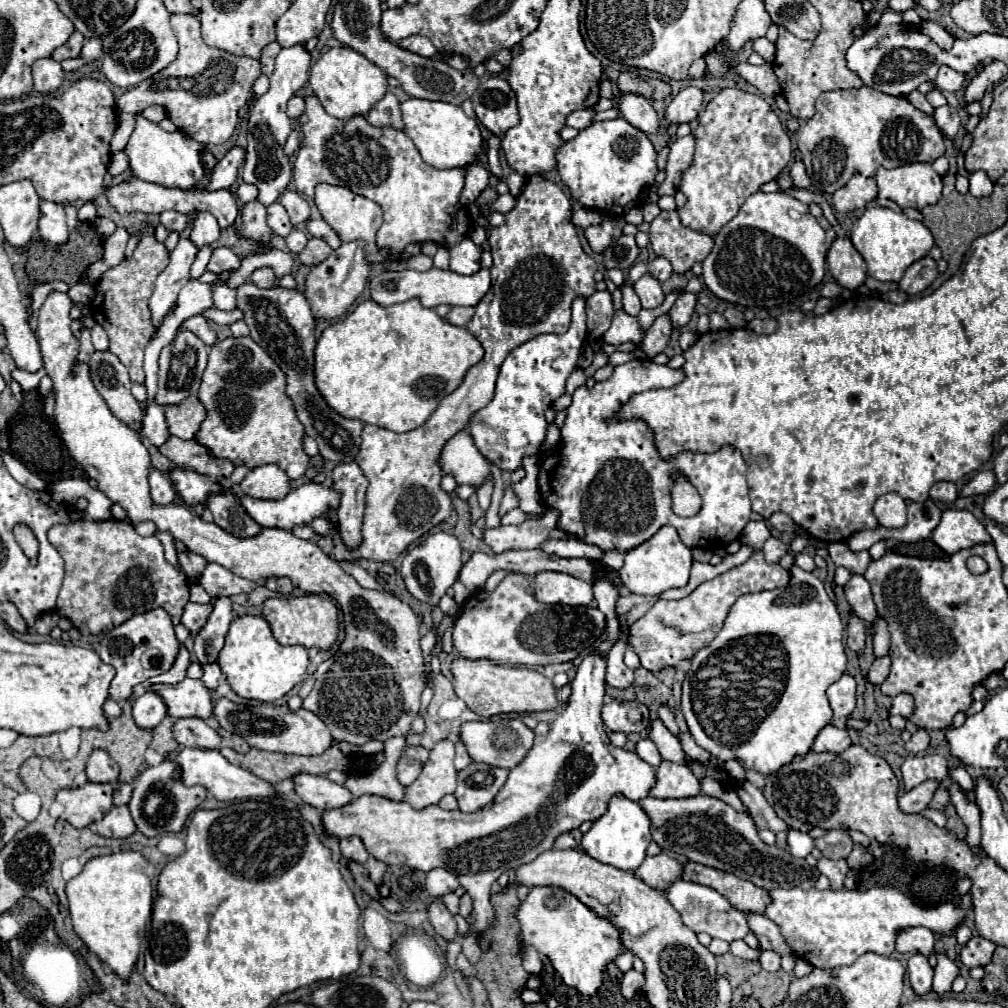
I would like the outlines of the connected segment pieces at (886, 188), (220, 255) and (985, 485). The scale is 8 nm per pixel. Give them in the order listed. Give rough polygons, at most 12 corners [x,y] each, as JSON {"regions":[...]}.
{"regions":[[[930,163],[876,173],[878,199],[924,209],[942,195]],[[216,247],[206,271],[236,271],[240,257],[228,247]],[[978,471],[960,497],[986,495],[994,489],[992,471]]]}

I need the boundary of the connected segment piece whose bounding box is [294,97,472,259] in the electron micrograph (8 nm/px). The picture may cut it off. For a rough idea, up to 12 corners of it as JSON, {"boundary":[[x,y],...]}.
{"boundary":[[306,97],[298,191],[376,201],[376,245],[454,247],[462,169],[426,165],[404,131],[330,117]]}

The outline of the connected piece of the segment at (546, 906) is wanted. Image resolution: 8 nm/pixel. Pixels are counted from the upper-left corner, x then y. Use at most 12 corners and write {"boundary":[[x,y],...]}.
{"boundary":[[556,887],[516,911],[524,945],[592,995],[618,929]]}

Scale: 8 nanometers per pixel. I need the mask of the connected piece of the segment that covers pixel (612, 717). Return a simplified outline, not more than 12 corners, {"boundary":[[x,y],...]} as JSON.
{"boundary":[[606,701],[602,721],[608,731],[636,733],[646,721],[632,723],[628,711],[636,701]]}

